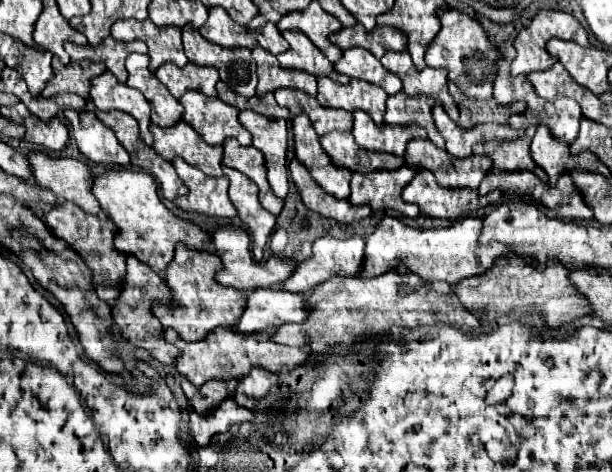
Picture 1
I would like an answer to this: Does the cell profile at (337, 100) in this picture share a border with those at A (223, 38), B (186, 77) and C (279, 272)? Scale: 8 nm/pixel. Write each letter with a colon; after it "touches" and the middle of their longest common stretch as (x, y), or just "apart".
A: apart
B: apart
C: apart

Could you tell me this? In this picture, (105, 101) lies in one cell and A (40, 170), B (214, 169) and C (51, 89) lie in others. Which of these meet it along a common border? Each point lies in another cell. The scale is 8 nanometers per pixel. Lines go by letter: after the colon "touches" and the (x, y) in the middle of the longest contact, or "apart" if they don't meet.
A: apart
B: touches (151, 135)
C: touches (91, 80)

